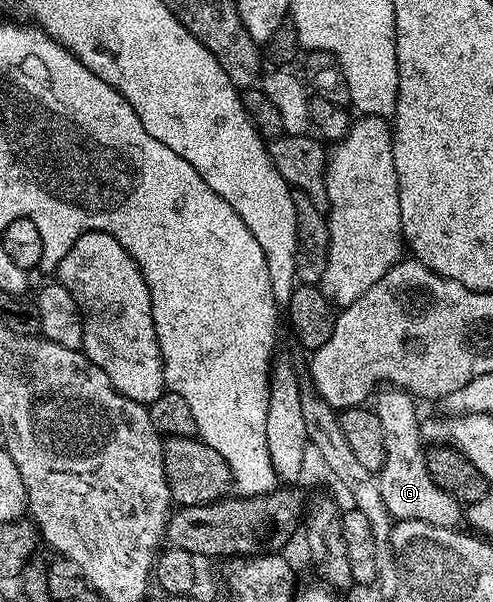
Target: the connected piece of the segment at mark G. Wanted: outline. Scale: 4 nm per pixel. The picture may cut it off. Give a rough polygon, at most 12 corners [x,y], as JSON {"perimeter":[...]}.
{"perimeter":[[381,389],[378,481],[388,513],[455,527],[462,504],[436,486],[417,399]]}

